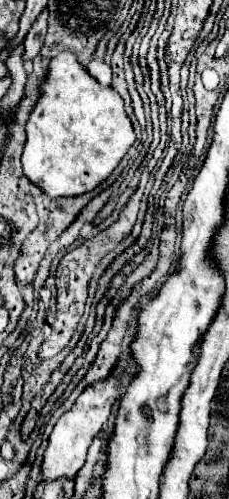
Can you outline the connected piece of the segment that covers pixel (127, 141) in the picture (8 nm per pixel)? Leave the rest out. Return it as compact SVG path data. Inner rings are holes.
M68 51L52 59L42 97L26 123L26 135L24 175L52 199L96 189L136 141L122 97L112 87L102 87Z

